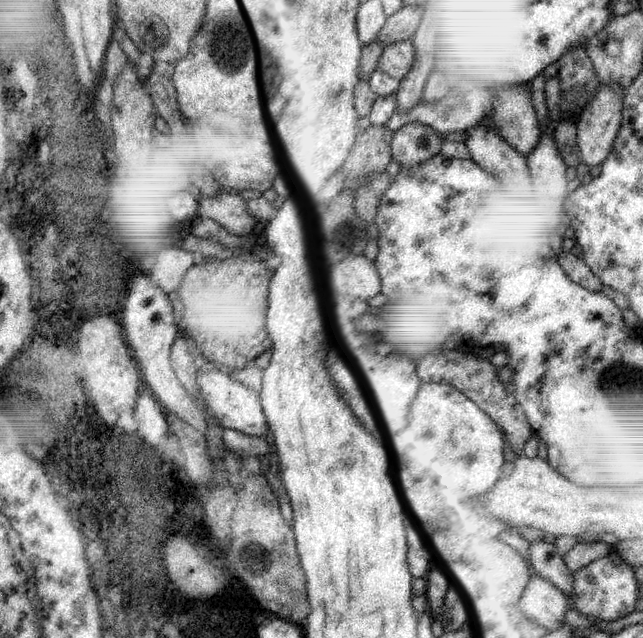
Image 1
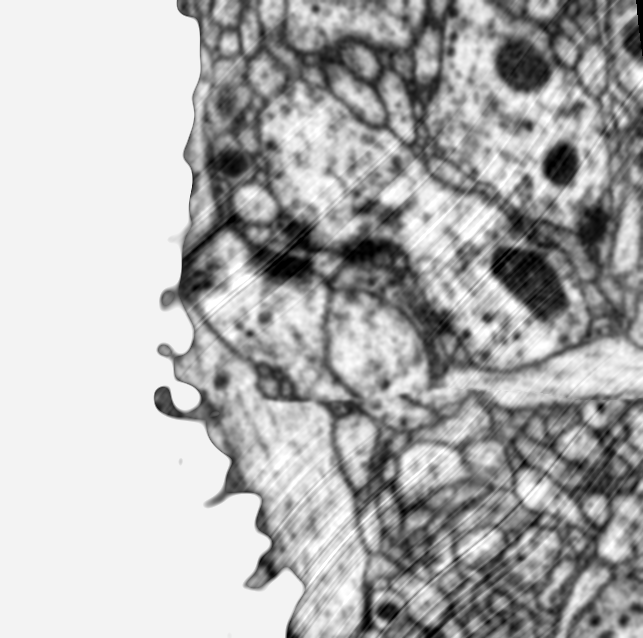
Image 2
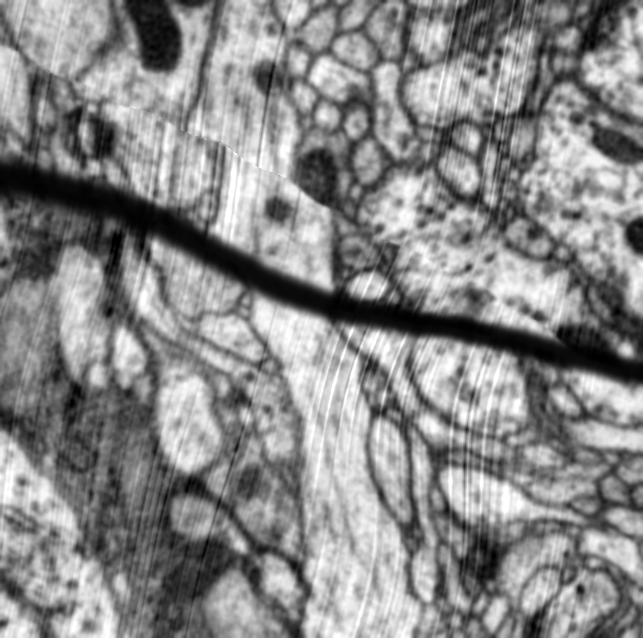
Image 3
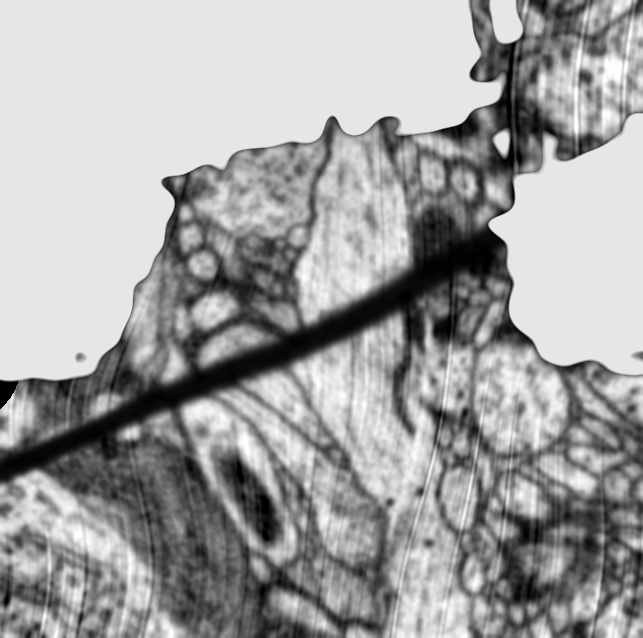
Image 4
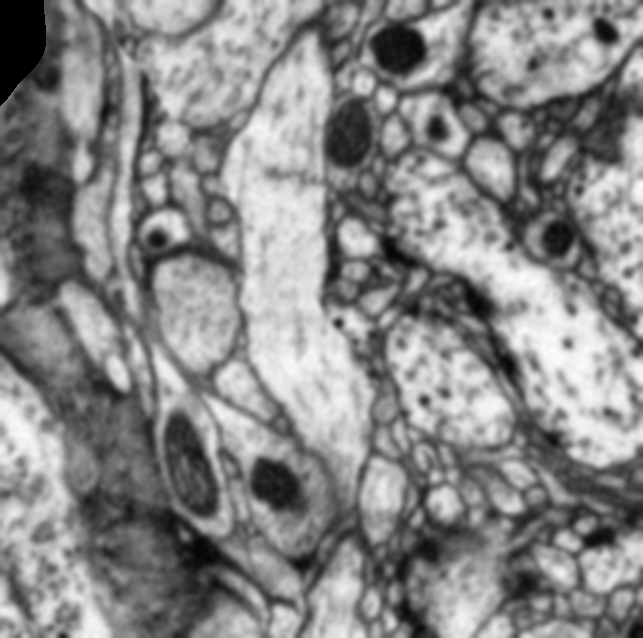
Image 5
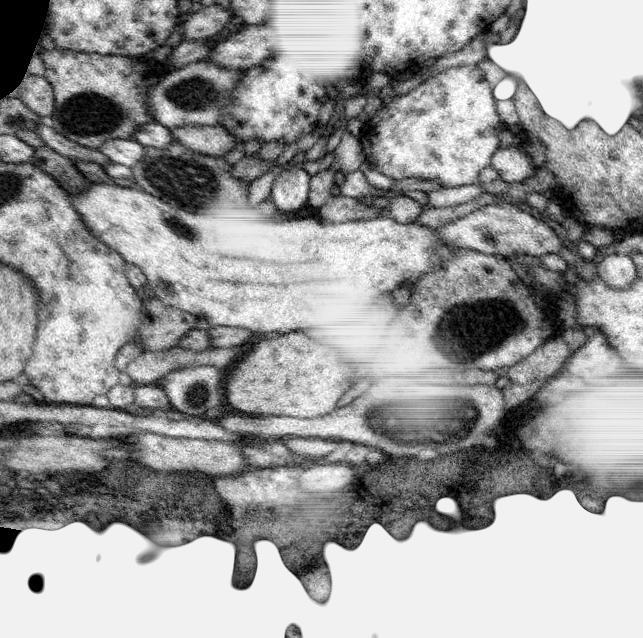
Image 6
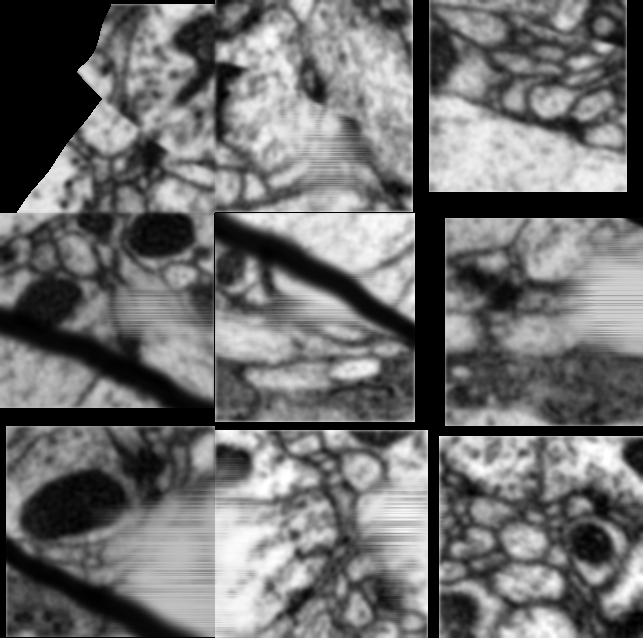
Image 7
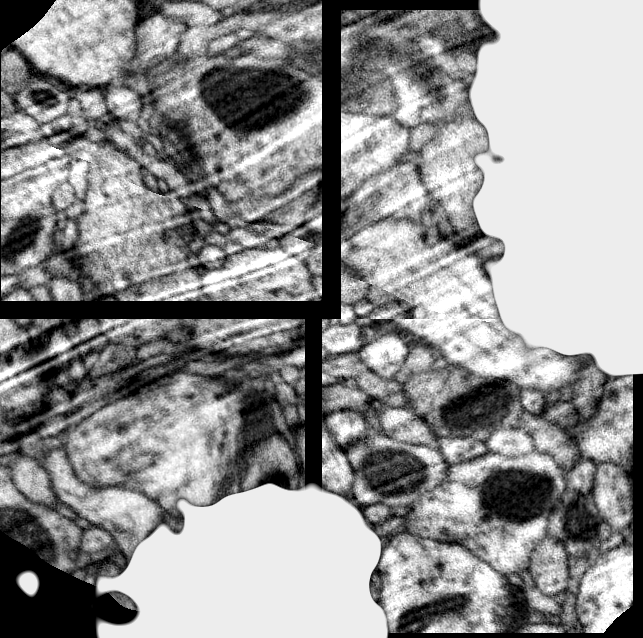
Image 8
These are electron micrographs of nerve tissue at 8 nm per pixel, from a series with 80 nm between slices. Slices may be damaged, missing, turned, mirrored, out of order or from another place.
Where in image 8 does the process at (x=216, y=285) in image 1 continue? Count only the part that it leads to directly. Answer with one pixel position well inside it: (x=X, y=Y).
(x=472, y=177)

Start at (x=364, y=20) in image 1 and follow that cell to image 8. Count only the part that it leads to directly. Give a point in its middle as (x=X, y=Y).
(x=611, y=493)

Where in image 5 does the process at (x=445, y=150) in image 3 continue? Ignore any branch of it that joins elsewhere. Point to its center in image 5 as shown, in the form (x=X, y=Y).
(x=489, y=160)

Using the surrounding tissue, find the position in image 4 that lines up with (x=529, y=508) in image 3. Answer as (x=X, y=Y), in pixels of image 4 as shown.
(x=572, y=516)

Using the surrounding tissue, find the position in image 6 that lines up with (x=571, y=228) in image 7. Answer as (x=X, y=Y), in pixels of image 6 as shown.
(x=84, y=355)

